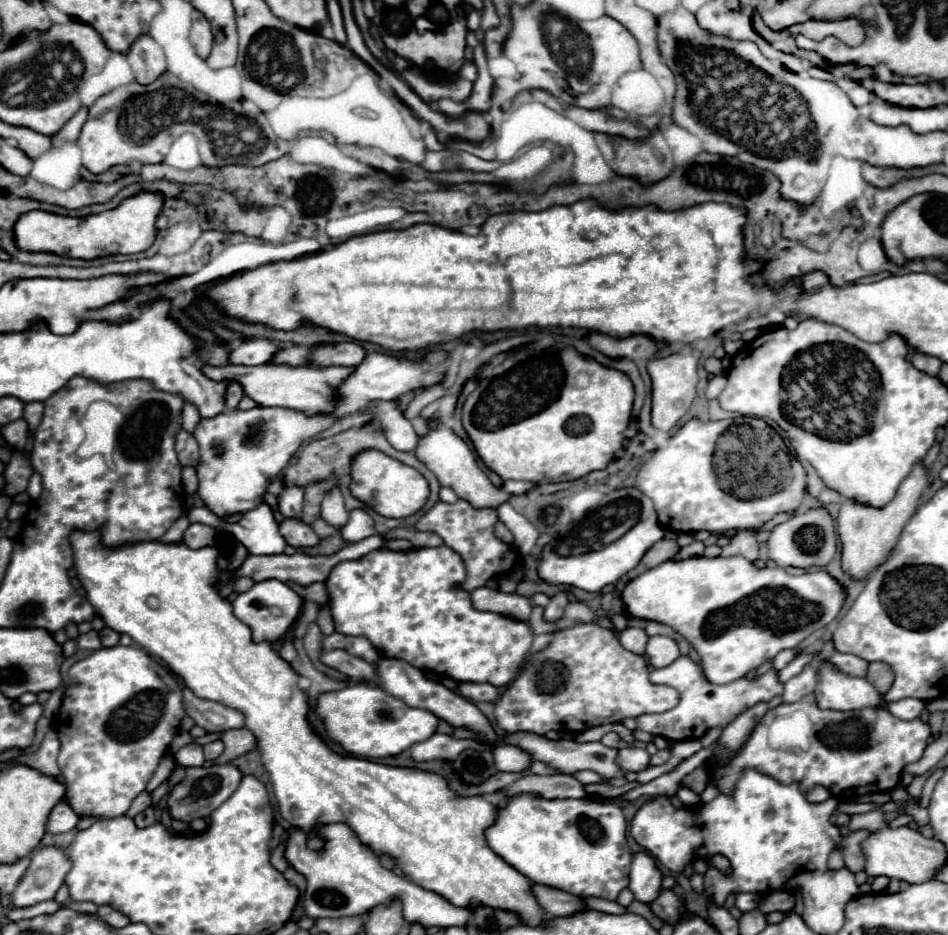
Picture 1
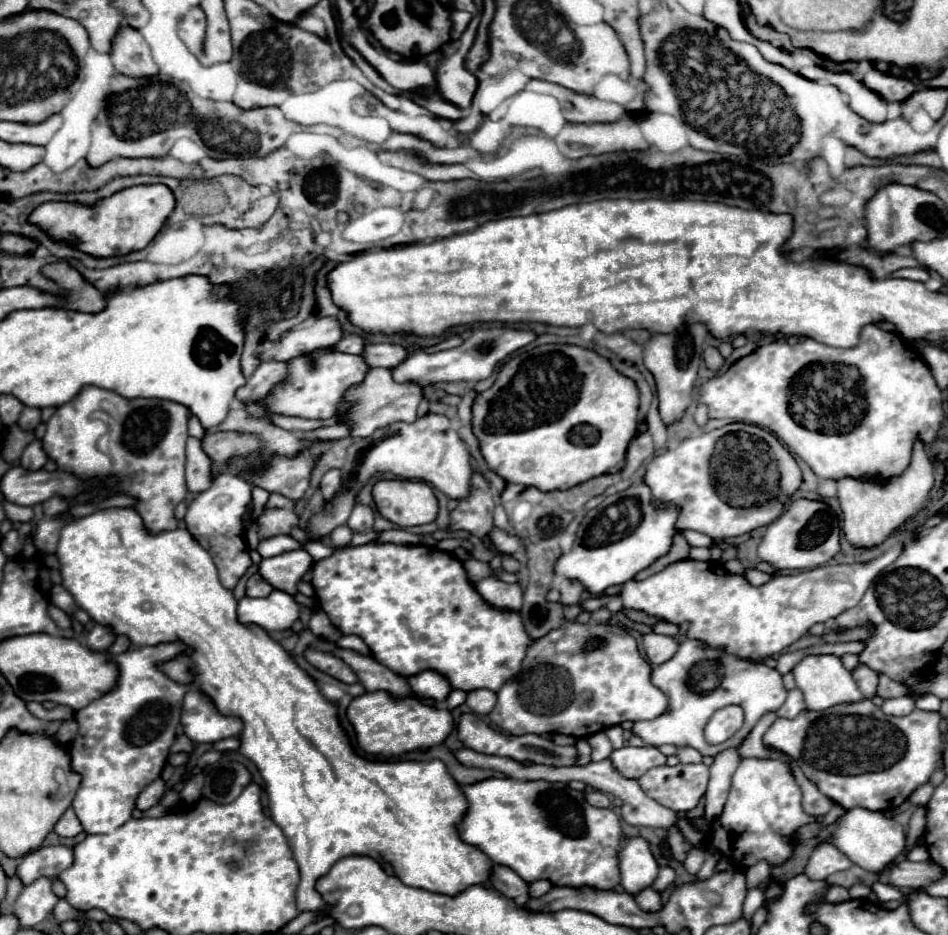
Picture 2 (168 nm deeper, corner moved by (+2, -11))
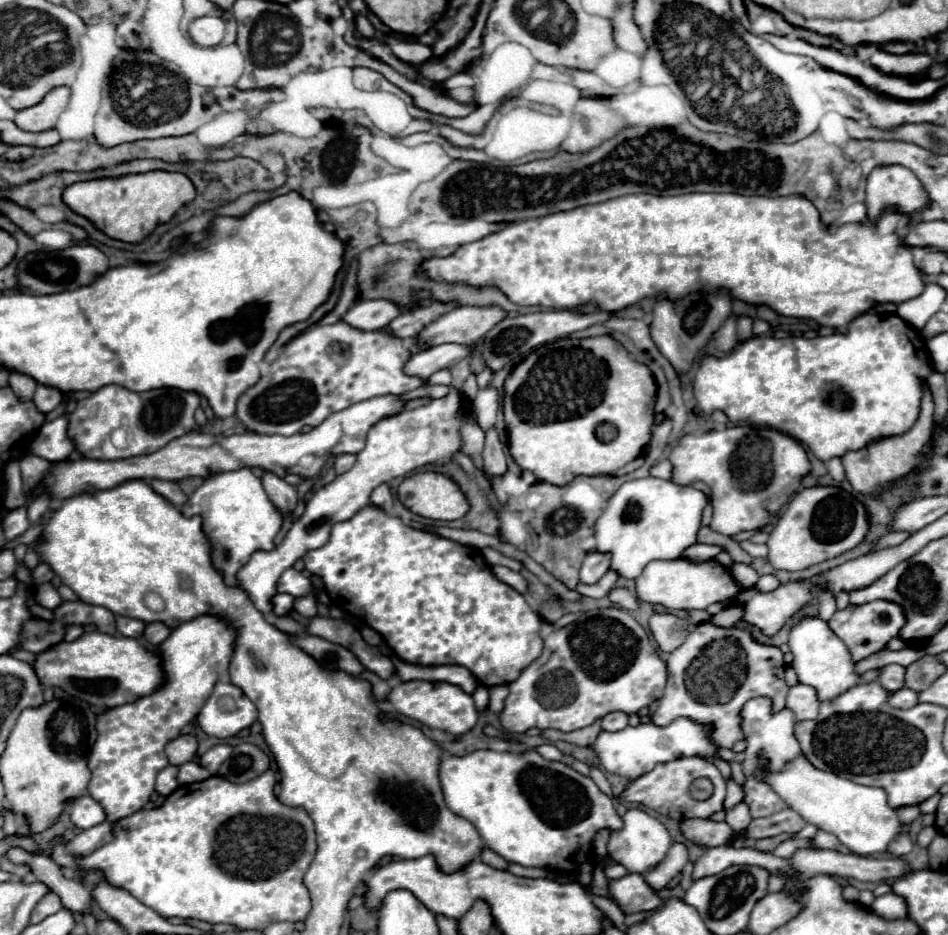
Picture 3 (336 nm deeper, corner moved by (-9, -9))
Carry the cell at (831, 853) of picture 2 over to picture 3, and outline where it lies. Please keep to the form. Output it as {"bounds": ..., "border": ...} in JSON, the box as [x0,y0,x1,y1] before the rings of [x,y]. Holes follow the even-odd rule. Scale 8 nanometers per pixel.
{"bounds":[812,830,848,852],"border":[[[818,830],[816,836],[812,838],[812,842],[816,848],[836,848],[840,852],[848,852],[848,848],[844,848],[844,844],[840,844],[840,840],[836,836],[832,836],[830,832],[824,832],[824,830]]]}

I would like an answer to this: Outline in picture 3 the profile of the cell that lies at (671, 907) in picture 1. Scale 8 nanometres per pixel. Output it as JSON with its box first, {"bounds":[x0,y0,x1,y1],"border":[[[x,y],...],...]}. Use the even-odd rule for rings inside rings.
{"bounds":[608,872,660,914],"border":[[[628,872],[618,880],[608,880],[608,892],[624,914],[650,912],[652,908],[660,906],[658,892],[652,892],[652,888],[648,888],[648,884],[644,884],[636,872]]]}

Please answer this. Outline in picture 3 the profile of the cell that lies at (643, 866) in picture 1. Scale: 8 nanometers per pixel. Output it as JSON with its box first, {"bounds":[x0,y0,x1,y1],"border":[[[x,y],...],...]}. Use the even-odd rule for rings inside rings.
{"bounds":[608,808,672,874],"border":[[[628,808],[628,812],[622,816],[622,822],[624,826],[610,834],[608,854],[614,862],[622,864],[628,872],[640,874],[644,872],[644,868],[652,868],[652,864],[656,864],[656,860],[662,860],[664,852],[668,852],[668,848],[672,846],[672,838],[666,826],[658,818],[646,814],[640,808]]]}

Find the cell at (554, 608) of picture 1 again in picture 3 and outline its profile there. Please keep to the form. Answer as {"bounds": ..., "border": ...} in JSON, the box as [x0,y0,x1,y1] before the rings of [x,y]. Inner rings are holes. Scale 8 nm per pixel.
{"bounds":[580,552,610,584],"border":[[[590,552],[582,564],[580,570],[580,582],[584,584],[594,584],[598,582],[610,568],[610,554],[608,552]]]}

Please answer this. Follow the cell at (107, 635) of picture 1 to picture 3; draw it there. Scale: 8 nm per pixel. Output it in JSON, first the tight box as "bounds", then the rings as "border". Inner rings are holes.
{"bounds":[144,622,172,646],"border":[[[152,622],[152,624],[148,624],[146,630],[144,630],[144,640],[146,640],[148,644],[152,644],[152,646],[160,646],[160,644],[168,638],[170,632],[172,632],[172,628],[168,628],[166,624],[162,624],[162,622]]]}

